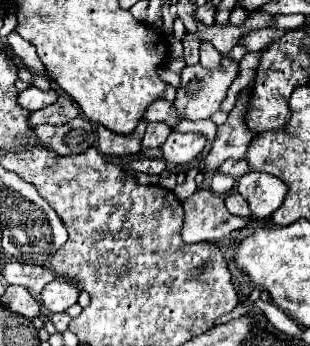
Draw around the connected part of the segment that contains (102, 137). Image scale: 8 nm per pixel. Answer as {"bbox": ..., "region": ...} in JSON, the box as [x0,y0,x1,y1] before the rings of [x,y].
{"bbox":[97,120,145,158],"region":[[[141,120],[137,130],[133,132],[133,136],[117,136],[117,134],[109,132],[105,126],[99,126],[97,132],[99,132],[97,142],[99,142],[101,154],[117,156],[117,158],[133,156],[133,154],[139,154],[139,150],[141,150],[141,140],[145,134],[145,120]]]}

